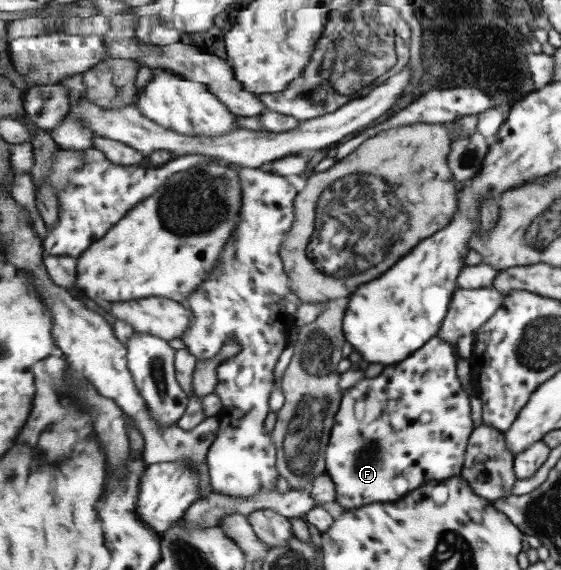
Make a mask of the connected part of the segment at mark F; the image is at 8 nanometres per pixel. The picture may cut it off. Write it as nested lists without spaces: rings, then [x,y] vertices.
[[[434,337],[427,345],[424,345],[418,352],[414,352],[412,356],[407,357],[402,363],[385,366],[380,377],[362,379],[362,381],[356,382],[353,387],[343,392],[341,407],[332,428],[326,452],[326,473],[336,482],[336,490],[338,490],[336,502],[341,507],[346,509],[359,508],[376,502],[400,499],[400,495],[396,493],[396,487],[394,487],[394,481],[398,481],[398,477],[408,477],[408,479],[412,477],[414,487],[410,487],[410,489],[415,490],[418,488],[418,485],[426,485],[434,480],[449,480],[452,477],[460,476],[464,471],[468,443],[475,428],[474,419],[472,419],[472,407],[470,407],[470,396],[464,391],[464,387],[460,384],[460,379],[458,379],[458,357],[456,357],[456,351],[458,351],[457,343]]]

